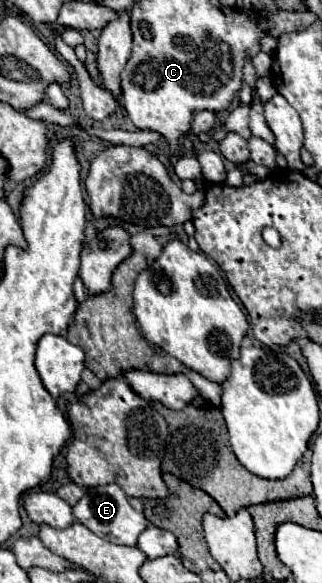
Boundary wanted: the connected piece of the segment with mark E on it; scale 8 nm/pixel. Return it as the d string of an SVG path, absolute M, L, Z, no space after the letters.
M117 484L87 488L83 498L73 506L73 518L77 522L81 522L83 526L87 526L97 536L101 536L101 538L105 538L113 544L127 544L127 546L135 546L137 536L149 526L147 518L141 512L135 512L131 508L131 504L127 502L125 492Z

